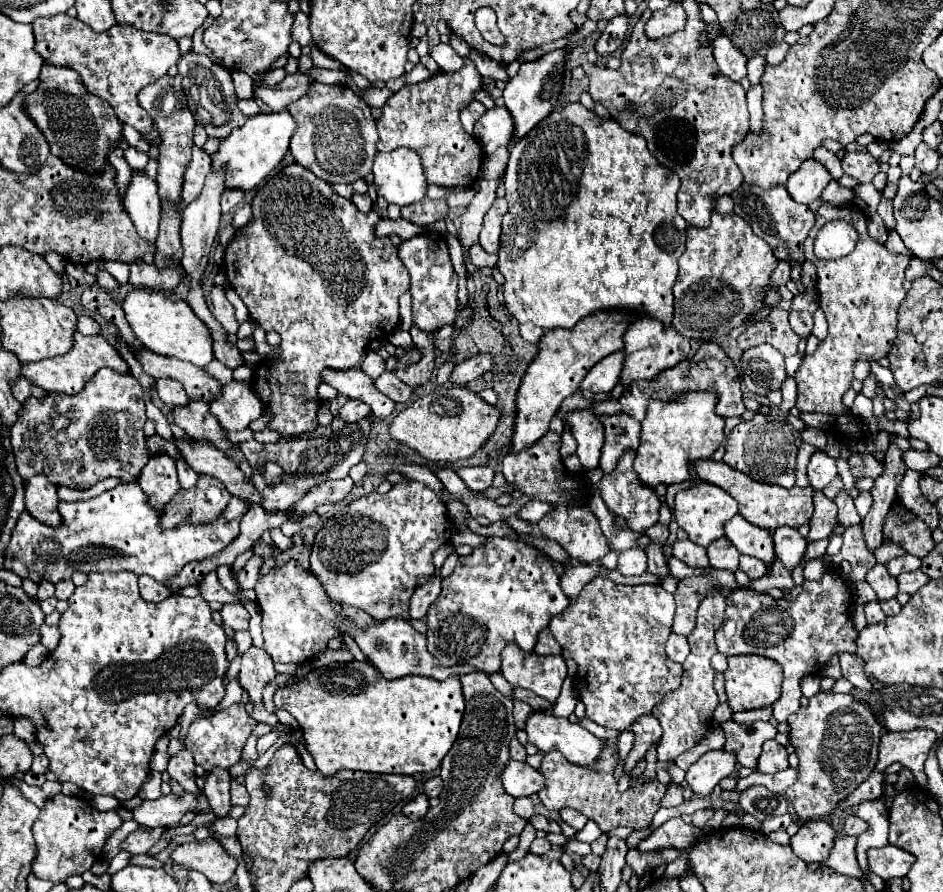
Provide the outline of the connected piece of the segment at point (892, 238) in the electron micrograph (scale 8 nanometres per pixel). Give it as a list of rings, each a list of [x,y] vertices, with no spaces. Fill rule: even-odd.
[[[895,230],[889,232],[889,238],[887,238],[887,242],[885,242],[885,248],[887,248],[889,252],[893,252],[893,254],[907,254],[907,256],[913,256],[913,254],[909,254],[909,250],[903,246],[903,240],[899,238],[899,234],[897,234]]]

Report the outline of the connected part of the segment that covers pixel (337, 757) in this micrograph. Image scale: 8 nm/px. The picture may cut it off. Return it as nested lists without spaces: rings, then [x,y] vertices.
[[[339,662],[311,670],[299,684],[281,688],[275,694],[275,706],[287,710],[303,728],[303,740],[313,754],[317,770],[333,776],[337,770],[363,770],[377,774],[423,774],[439,768],[445,752],[457,740],[465,712],[463,686],[457,676],[439,682],[427,676],[405,676],[387,680],[371,662]]]

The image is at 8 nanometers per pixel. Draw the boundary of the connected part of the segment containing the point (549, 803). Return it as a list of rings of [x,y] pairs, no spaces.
[[[607,742],[613,744],[613,760],[603,760],[601,768],[597,768],[597,772],[589,772],[589,768],[577,768],[575,764],[569,764],[559,752],[547,752],[543,762],[541,762],[541,772],[547,780],[545,790],[539,792],[541,802],[545,804],[547,810],[563,810],[563,808],[573,808],[579,810],[581,814],[585,814],[587,818],[595,820],[597,826],[601,828],[601,832],[609,832],[613,828],[619,826],[629,826],[629,828],[647,828],[655,816],[655,812],[659,810],[659,802],[665,796],[667,786],[663,786],[661,782],[647,782],[647,780],[637,780],[635,790],[627,790],[625,794],[619,794],[615,788],[615,778],[613,778],[613,770],[617,764],[617,744],[615,742]]]

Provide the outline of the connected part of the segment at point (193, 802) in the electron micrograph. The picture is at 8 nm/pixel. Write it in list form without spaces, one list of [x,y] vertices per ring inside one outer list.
[[[185,792],[183,796],[177,796],[177,794],[167,794],[167,796],[161,796],[159,800],[145,800],[139,808],[133,810],[133,818],[135,822],[139,824],[145,824],[149,828],[157,828],[157,826],[173,826],[177,824],[187,812],[209,812],[209,800],[205,798],[203,792],[199,794],[191,794],[191,792]]]

